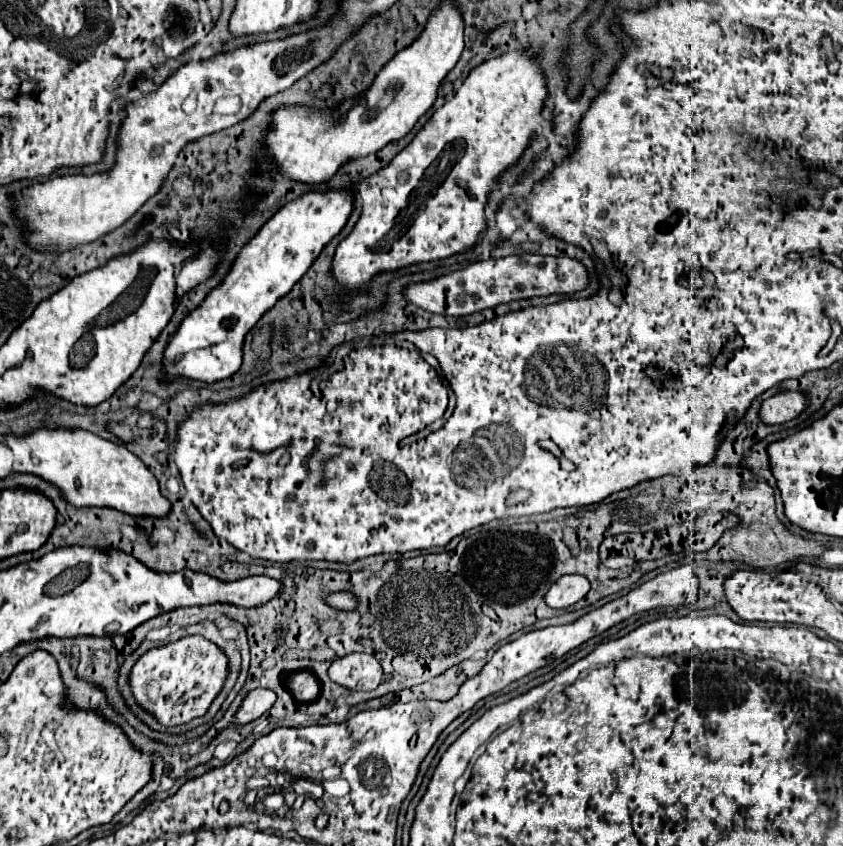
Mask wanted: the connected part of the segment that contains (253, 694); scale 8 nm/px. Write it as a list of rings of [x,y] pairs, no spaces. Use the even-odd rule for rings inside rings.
[[[254,689],[246,695],[240,711],[236,713],[236,723],[250,723],[260,719],[276,701],[276,693],[270,689]]]

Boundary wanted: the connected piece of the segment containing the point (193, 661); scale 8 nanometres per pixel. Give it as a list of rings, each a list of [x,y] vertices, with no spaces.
[[[186,635],[174,643],[146,651],[132,667],[128,681],[142,709],[154,715],[160,725],[178,727],[206,715],[230,675],[228,663],[226,653],[216,643],[198,635]]]

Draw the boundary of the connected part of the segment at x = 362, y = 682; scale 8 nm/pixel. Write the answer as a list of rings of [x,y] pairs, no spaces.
[[[350,653],[346,657],[334,659],[328,675],[334,683],[354,689],[354,691],[372,691],[382,683],[382,665],[376,657],[368,653]]]

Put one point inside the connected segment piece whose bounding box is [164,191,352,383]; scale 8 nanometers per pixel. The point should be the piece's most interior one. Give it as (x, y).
(208, 344)

